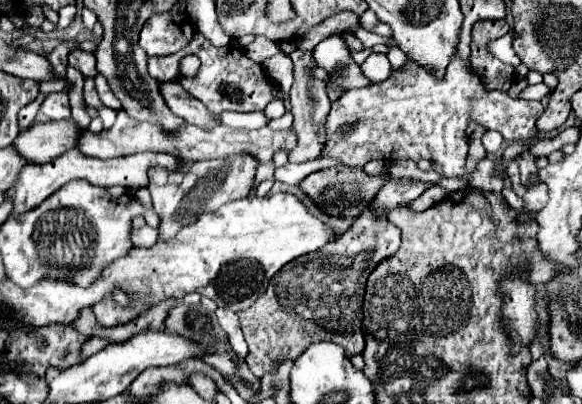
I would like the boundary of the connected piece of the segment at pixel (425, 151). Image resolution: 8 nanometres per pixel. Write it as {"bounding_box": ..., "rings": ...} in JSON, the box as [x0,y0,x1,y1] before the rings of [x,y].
{"bounding_box":[320,53,544,193],"rings":[[[454,53],[454,57],[450,59],[450,65],[446,67],[446,73],[442,79],[434,71],[418,65],[414,59],[408,59],[408,63],[402,69],[392,71],[386,81],[370,83],[364,89],[350,89],[332,103],[326,123],[324,123],[328,141],[324,143],[320,157],[338,159],[346,167],[364,167],[372,159],[380,159],[386,163],[404,161],[404,159],[418,163],[420,159],[426,159],[426,161],[442,165],[446,177],[460,177],[473,189],[500,193],[504,183],[502,183],[502,179],[498,179],[494,175],[495,164],[490,159],[485,157],[472,173],[466,170],[469,147],[469,138],[466,134],[468,123],[474,121],[474,123],[482,125],[484,129],[500,131],[502,137],[510,143],[528,143],[538,135],[536,121],[542,115],[542,111],[544,111],[544,107],[540,101],[512,99],[508,93],[498,91],[498,89],[488,91],[482,77],[458,53]]]}

